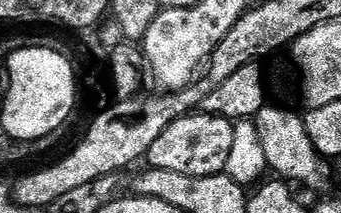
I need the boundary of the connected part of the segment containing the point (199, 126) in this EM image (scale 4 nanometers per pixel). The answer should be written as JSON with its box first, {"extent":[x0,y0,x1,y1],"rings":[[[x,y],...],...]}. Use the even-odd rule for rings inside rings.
{"extent":[145,111,235,177],"rings":[[[202,111],[188,113],[187,116],[169,123],[161,135],[149,147],[145,158],[146,164],[152,169],[161,171],[177,171],[177,175],[193,175],[208,177],[224,172],[229,163],[229,150],[233,147],[233,131],[235,122],[209,115]]]}

